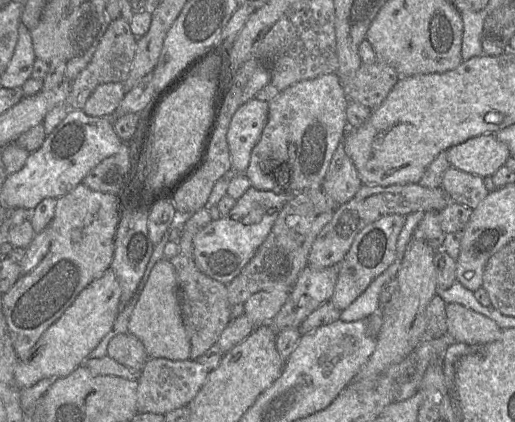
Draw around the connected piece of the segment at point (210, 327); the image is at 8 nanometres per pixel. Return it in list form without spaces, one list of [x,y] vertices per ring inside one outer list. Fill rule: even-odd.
[[[207,207],[194,212],[183,225],[178,253],[169,259],[176,273],[182,318],[191,344],[191,360],[208,351],[231,320],[232,305],[228,300],[227,285],[204,274],[195,263],[194,238],[211,220]]]

